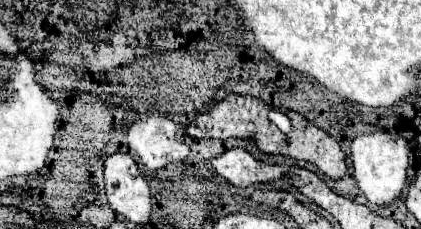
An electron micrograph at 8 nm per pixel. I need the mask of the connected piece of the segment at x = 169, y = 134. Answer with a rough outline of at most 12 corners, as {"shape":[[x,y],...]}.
{"shape":[[165,116],[133,120],[127,140],[147,170],[189,156]]}

